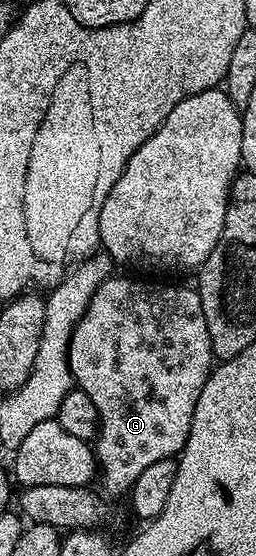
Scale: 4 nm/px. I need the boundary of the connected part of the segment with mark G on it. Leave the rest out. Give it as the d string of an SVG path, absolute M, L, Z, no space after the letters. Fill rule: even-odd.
M111 277L96 289L84 317L74 327L68 349L73 382L96 405L98 433L92 446L100 468L101 490L107 496L125 496L148 465L181 455L192 429L196 401L200 401L200 393L216 363L197 286L118 278Z

